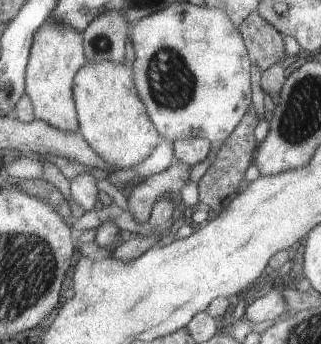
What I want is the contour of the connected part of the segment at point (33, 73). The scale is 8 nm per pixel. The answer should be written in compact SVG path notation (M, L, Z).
M48 19L36 32L31 49L30 61L26 70L26 91L32 99L36 119L74 133L79 131L80 122L75 100L75 78L78 71L88 63L85 39L82 31L76 31L72 25L66 25L58 19Z

